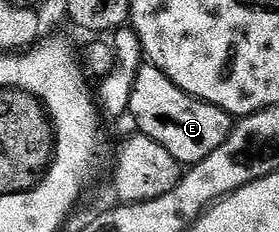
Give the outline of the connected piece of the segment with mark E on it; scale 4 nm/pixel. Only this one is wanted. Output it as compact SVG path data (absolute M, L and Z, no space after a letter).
M143 63L133 83L130 116L135 116L135 125L142 136L153 139L177 159L180 166L196 165L205 155L213 155L225 139L229 139L233 128L232 114L218 109L207 101L190 97L185 90L177 87L155 65Z

